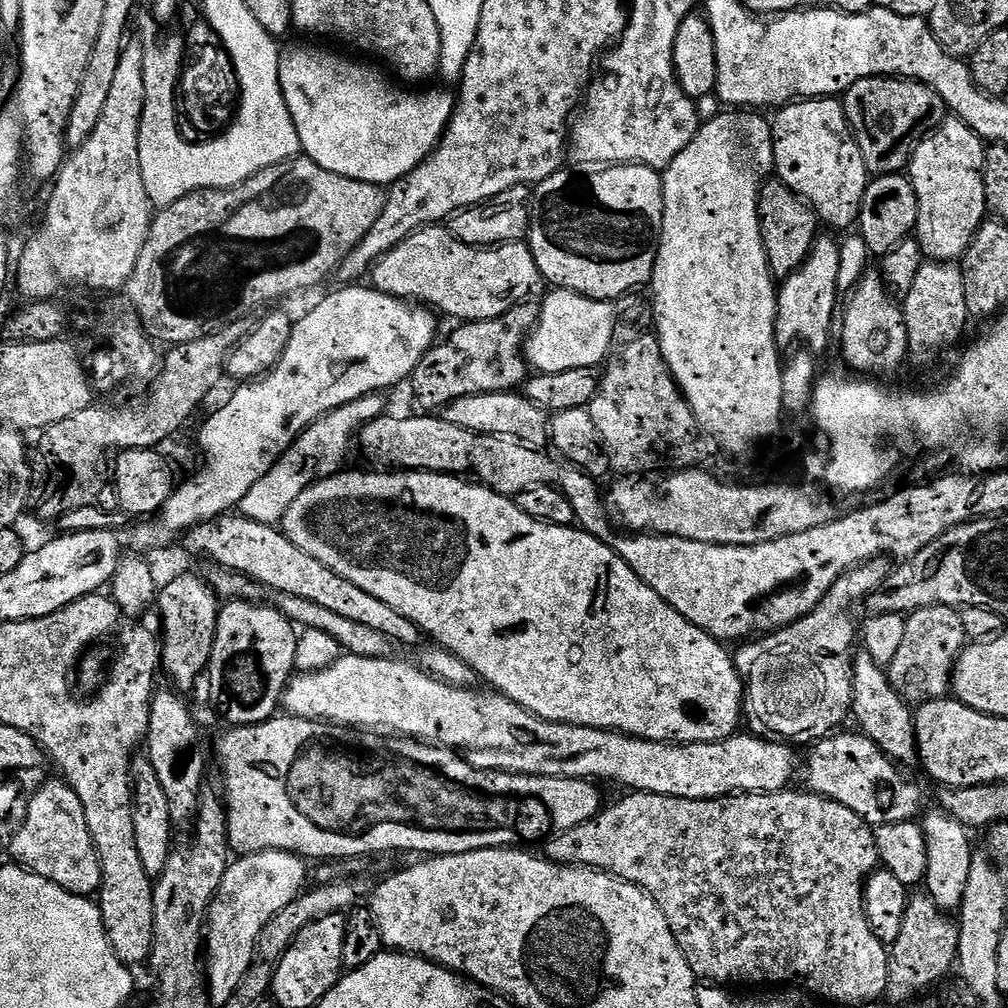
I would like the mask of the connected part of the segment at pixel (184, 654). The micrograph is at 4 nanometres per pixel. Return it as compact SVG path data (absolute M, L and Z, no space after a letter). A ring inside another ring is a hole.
M184 572L176 576L168 585L158 592L158 609L160 620L164 623L162 632L162 668L180 690L192 688L196 679L205 675L208 659L216 641L216 623L220 617L222 604L212 591L203 575L191 576Z

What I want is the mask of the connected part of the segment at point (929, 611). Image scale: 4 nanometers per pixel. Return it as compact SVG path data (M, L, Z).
M941 604L926 606L917 612L907 613L904 625L906 634L902 638L902 647L898 654L894 654L894 662L886 668L892 685L912 706L922 705L928 700L945 699L952 686L956 660L969 643L959 611Z

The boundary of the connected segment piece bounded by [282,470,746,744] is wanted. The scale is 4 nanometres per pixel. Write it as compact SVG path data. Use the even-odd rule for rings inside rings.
M341 470L317 478L310 487L302 490L302 494L294 498L290 510L286 510L282 521L284 535L294 542L294 546L298 546L298 550L306 550L306 554L310 554L310 558L318 558L322 566L330 566L334 574L342 574L342 578L354 582L354 586L366 590L366 594L382 598L386 606L394 606L398 614L417 624L425 637L433 636L439 647L458 654L462 662L469 664L480 675L485 685L501 695L509 696L514 703L522 705L535 716L559 724L605 728L663 744L709 744L737 735L740 715L743 717L746 712L746 685L736 668L733 653L728 653L721 641L682 618L674 606L658 598L658 594L654 594L654 590L650 590L650 586L646 586L646 582L642 582L642 578L626 566L611 543L599 540L576 526L538 520L523 512L513 497L459 476L419 470L348 471ZM464 536L468 539L468 553L465 556Z

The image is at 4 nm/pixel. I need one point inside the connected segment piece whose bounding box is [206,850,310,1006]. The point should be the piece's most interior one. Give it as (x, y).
(254, 888)

